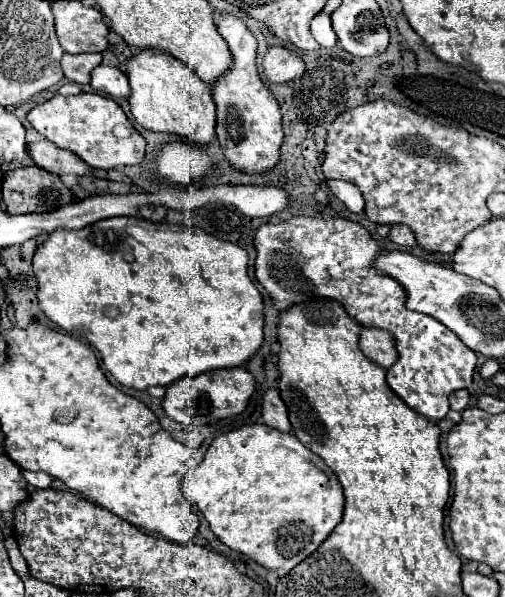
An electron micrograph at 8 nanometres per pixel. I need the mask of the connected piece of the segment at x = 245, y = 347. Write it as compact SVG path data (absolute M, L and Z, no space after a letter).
M108 218L104 222L96 222L92 226L86 226L84 230L56 230L56 232L52 232L50 238L42 246L38 246L32 266L34 266L34 274L38 278L38 304L44 310L44 314L62 330L92 344L100 352L106 370L122 386L128 386L134 390L146 390L150 386L168 386L168 394L166 394L162 406L172 420L186 424L186 426L204 426L212 420L232 418L232 416L238 416L244 412L250 396L254 394L256 380L248 370L242 370L236 366L250 360L264 342L264 334L262 334L264 302L262 302L258 288L254 286L254 282L248 276L246 252L236 252L236 246L232 242L226 242L226 240L220 240L212 234L206 234L200 228L154 224L154 222L144 222L140 218Z

